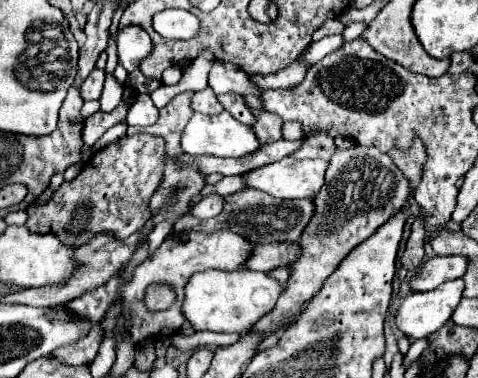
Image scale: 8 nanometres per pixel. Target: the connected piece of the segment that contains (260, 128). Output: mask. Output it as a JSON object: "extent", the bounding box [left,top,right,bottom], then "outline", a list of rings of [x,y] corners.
{"extent":[253,111,283,145],"outline":[[[259,111],[255,113],[257,117],[257,123],[253,127],[255,135],[259,137],[259,141],[263,145],[267,143],[273,143],[273,141],[279,141],[283,135],[281,135],[281,127],[283,127],[283,121],[275,115],[275,113],[269,113],[269,111]]]}

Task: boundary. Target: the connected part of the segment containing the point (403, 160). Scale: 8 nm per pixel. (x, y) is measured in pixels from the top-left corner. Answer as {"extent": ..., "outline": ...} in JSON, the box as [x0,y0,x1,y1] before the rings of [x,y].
{"extent":[389,138,427,191],"outline":[[[415,138],[409,150],[393,149],[393,151],[389,151],[389,155],[395,161],[395,165],[399,167],[399,171],[405,173],[405,177],[409,177],[407,181],[411,183],[411,187],[415,191],[419,181],[421,181],[423,165],[427,158],[421,140]]]}

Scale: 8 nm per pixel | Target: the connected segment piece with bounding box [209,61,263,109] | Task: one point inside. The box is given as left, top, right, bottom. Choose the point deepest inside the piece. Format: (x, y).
(224, 77)

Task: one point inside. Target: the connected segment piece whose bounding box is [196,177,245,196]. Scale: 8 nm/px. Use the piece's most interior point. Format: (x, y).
(228, 184)

